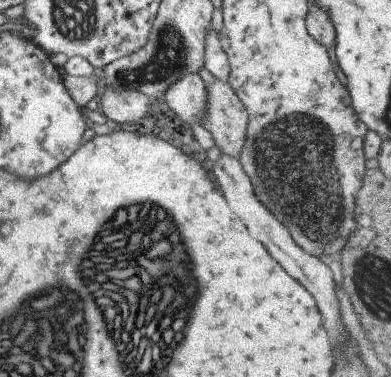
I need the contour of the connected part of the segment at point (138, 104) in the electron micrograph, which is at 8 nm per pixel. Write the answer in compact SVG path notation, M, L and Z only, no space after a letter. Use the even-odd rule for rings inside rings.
M106 87L101 97L101 108L109 123L136 122L149 114L152 104L159 105L137 89L116 91Z

